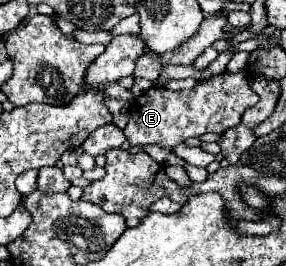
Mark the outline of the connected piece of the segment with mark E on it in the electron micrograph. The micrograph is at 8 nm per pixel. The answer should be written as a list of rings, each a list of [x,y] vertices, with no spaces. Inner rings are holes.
[[[222,73],[212,77],[212,81],[198,83],[190,91],[170,91],[162,87],[152,87],[130,105],[130,121],[124,135],[130,147],[136,145],[158,145],[172,149],[188,137],[198,137],[202,133],[224,133],[226,129],[240,123],[242,113],[254,107],[258,95],[250,89],[248,73]]]

